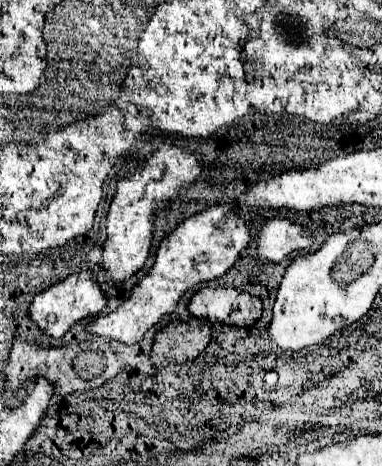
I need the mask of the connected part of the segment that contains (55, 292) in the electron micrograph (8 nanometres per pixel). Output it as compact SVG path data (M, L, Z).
M79 272L79 274L69 274L65 280L39 292L29 308L29 314L43 332L47 332L53 338L61 338L75 322L89 316L97 316L105 306L107 306L107 296L99 288L95 272Z

